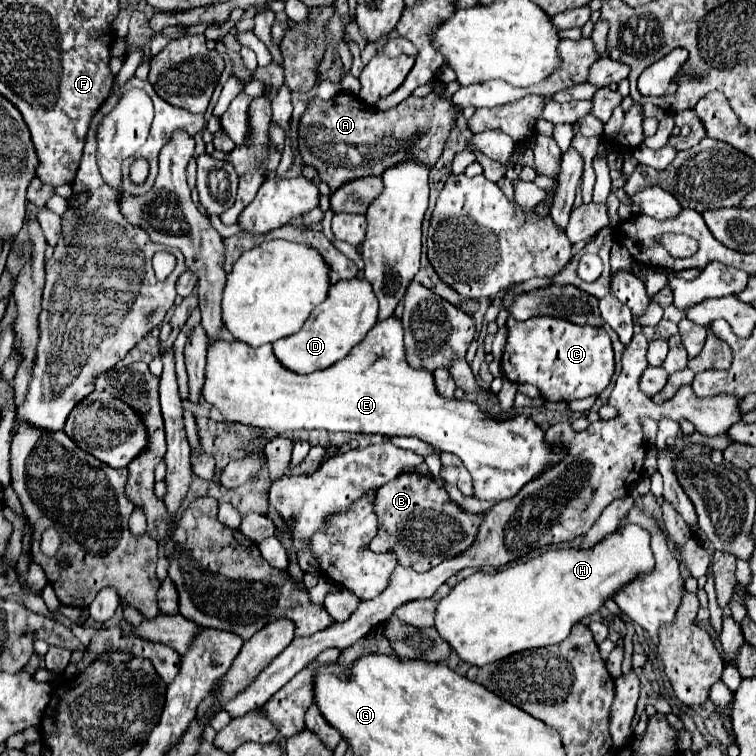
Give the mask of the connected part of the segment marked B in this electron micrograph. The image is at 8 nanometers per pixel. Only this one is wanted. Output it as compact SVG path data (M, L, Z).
M399 474L377 490L377 516L381 530L391 534L391 548L401 566L427 572L443 560L463 554L477 538L483 514L469 514L455 504L435 480L419 474Z

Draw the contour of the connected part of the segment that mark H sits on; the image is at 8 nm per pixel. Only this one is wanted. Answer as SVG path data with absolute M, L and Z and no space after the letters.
M631 524L619 532L613 532L591 550L549 550L525 564L511 564L493 574L471 574L439 600L435 610L435 628L461 660L471 666L485 666L521 650L563 642L569 636L573 624L597 612L603 602L611 598L615 590L623 588L625 582L633 580L633 576L639 572L651 572L653 564L655 560L649 546L649 532Z

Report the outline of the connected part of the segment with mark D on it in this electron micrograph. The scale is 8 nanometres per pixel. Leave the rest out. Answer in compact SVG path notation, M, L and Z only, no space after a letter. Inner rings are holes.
M365 278L339 280L337 284L331 284L327 300L313 308L311 316L297 334L273 342L273 354L281 364L285 364L285 368L297 374L311 374L315 370L329 368L331 364L345 358L349 350L359 344L375 326L377 310L377 296Z

